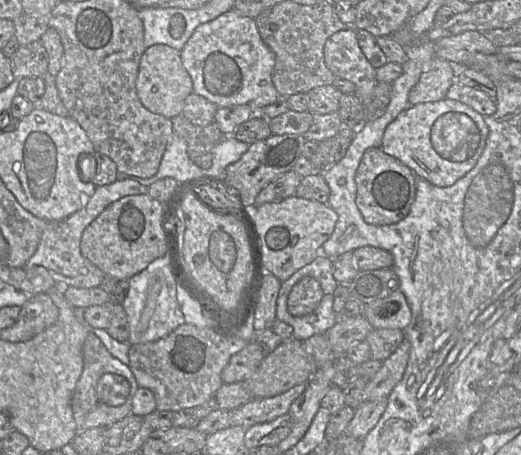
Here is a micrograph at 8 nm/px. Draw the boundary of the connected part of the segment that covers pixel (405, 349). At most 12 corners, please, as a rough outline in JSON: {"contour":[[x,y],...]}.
{"contour":[[406,339],[369,381],[366,401],[388,400],[410,356]]}

